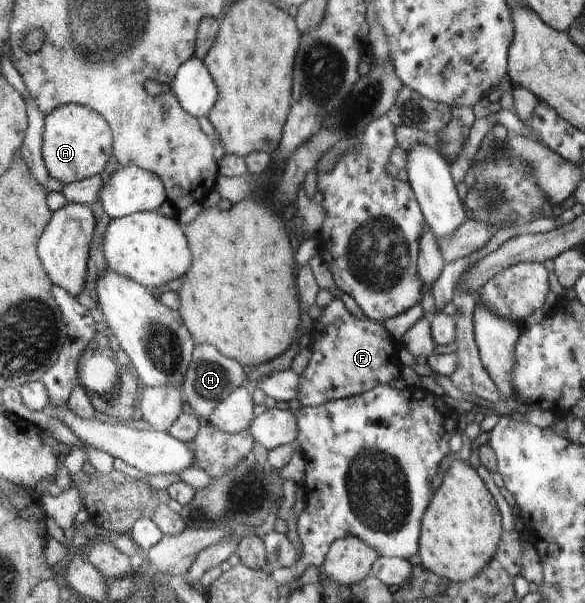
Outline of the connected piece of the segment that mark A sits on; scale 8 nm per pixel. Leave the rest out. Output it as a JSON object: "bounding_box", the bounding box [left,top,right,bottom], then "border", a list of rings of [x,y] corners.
{"bounding_box":[42,104,112,184],"border":[[[66,104],[45,114],[42,155],[49,176],[69,184],[102,173],[112,151],[110,125],[104,125],[103,115],[88,106]]]}

